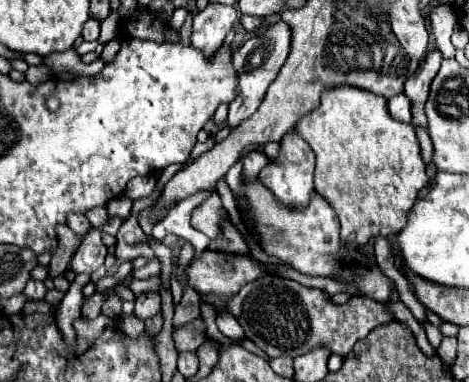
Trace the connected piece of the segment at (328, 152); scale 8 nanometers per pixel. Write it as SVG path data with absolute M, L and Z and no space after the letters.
M356 86L326 88L320 96L320 106L310 114L304 114L304 118L300 118L292 132L300 134L316 154L314 188L336 210L342 224L340 238L346 246L360 248L376 236L388 238L390 234L398 234L406 226L406 218L416 202L418 190L426 186L428 178L424 172L426 166L420 156L414 126L394 120L386 106L386 98L370 94Z

